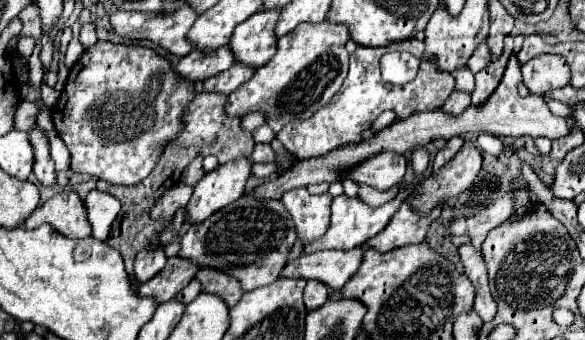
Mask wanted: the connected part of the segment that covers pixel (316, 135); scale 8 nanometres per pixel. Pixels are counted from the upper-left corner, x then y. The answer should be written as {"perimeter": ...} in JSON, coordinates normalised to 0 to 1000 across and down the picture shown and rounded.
{"perimeter":[[[706,109],[699,121],[665,132],[665,144],[689,144],[689,150],[706,156],[713,174],[720,174],[716,215],[706,238],[699,238],[692,250],[668,250],[668,244],[655,238],[651,209],[648,209],[648,168],[658,156],[658,138],[631,144],[624,132],[614,132],[597,174],[597,215],[583,250],[583,268],[573,274],[566,285],[566,297],[556,315],[549,315],[549,326],[542,326],[535,344],[528,344],[521,356],[497,356],[474,391],[474,409],[487,426],[487,438],[504,450],[511,468],[545,462],[579,426],[614,421],[617,415],[614,391],[621,379],[631,379],[631,368],[658,321],[675,326],[675,338],[685,350],[703,344],[706,332],[754,321],[761,291],[768,285],[768,274],[778,262],[778,232],[768,215],[750,215],[744,174],[726,179],[726,121]]]}

